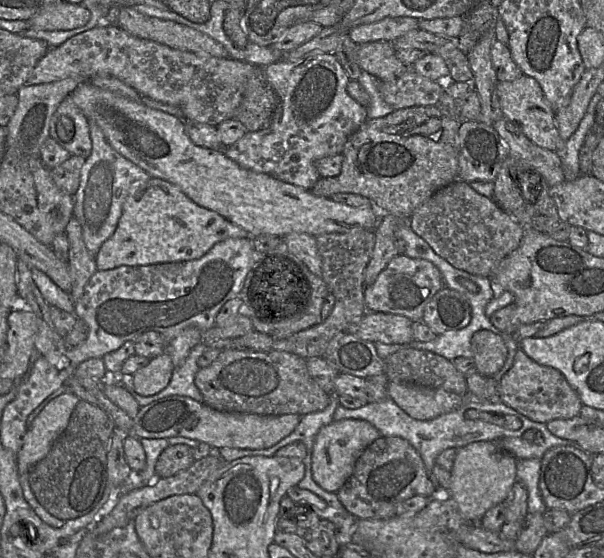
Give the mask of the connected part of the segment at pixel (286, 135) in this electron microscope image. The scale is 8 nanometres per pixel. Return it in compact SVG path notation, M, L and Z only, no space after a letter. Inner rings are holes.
M333 53L310 55L296 61L281 60L266 66L264 73L278 97L271 124L261 131L247 132L236 143L224 148L224 154L244 169L265 173L311 191L321 178L316 163L322 158L342 154L349 138L368 120L367 108L348 94L350 77Z

